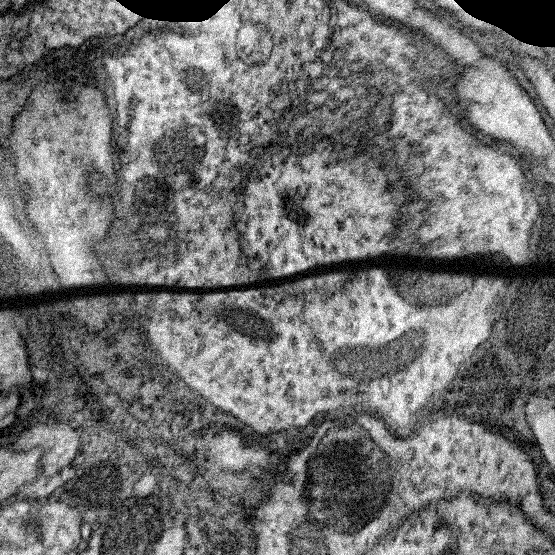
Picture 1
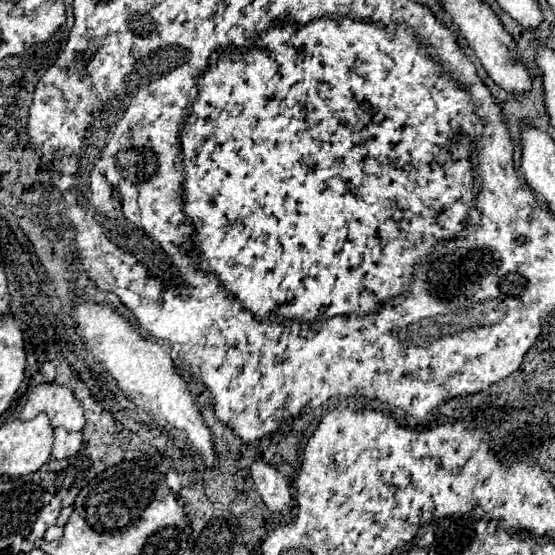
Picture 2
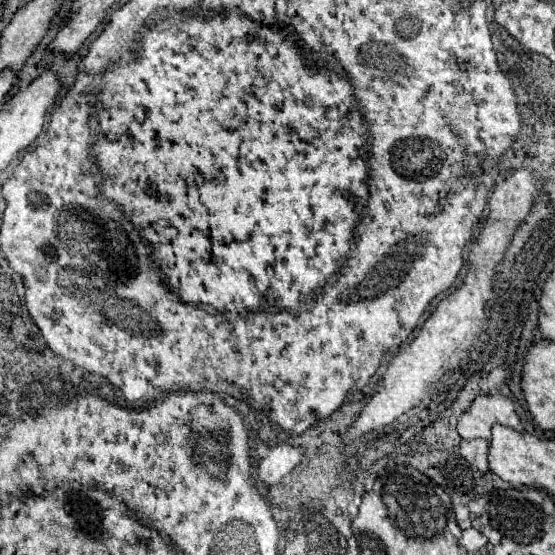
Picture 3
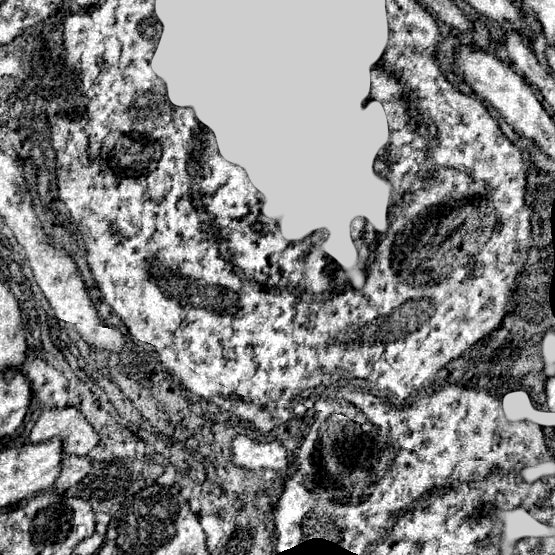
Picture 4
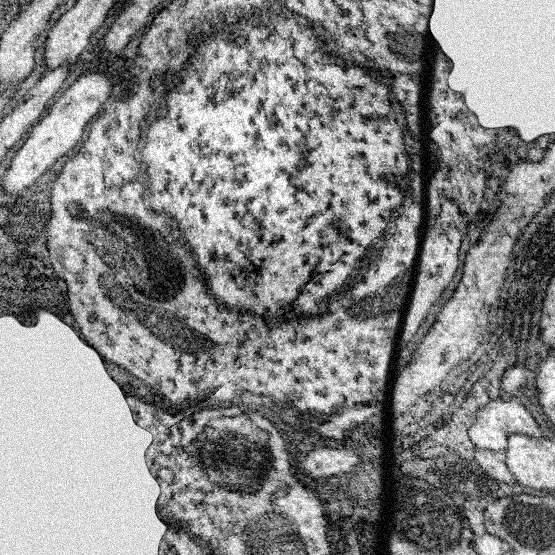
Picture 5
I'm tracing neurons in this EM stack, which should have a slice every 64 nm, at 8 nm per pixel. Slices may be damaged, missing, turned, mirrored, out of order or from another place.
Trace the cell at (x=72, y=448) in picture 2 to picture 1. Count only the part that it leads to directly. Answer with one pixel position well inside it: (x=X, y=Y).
(x=41, y=488)

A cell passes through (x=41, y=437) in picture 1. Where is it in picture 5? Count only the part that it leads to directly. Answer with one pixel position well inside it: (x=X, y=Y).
(x=496, y=421)

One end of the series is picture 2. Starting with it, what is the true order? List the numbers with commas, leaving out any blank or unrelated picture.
2, 3, 5, 4, 1

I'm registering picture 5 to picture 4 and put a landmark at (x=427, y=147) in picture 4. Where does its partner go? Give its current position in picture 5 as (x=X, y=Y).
(x=155, y=159)

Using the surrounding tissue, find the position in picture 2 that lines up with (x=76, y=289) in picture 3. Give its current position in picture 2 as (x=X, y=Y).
(x=482, y=315)

